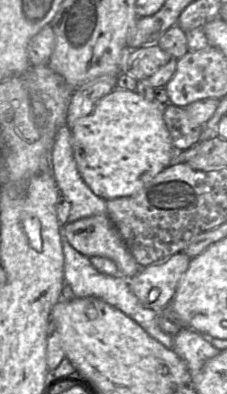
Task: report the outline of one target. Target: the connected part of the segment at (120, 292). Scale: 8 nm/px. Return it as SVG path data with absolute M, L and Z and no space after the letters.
M62 232L62 248L64 254L64 282L67 285L68 295L84 298L96 297L122 311L136 321L151 337L166 348L173 349L173 335L163 332L158 325L159 311L145 307L130 290L128 279L121 275L112 276L99 272L90 259L75 250Z

